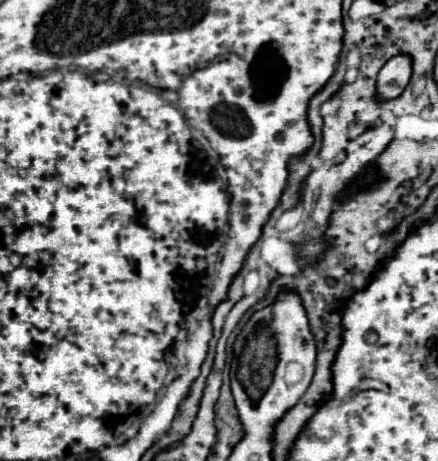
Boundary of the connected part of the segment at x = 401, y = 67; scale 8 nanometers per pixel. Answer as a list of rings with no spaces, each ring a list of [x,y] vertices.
[[[395,55],[391,57],[377,77],[377,95],[381,99],[393,99],[403,93],[403,89],[409,85],[413,73],[413,63],[409,55]]]

